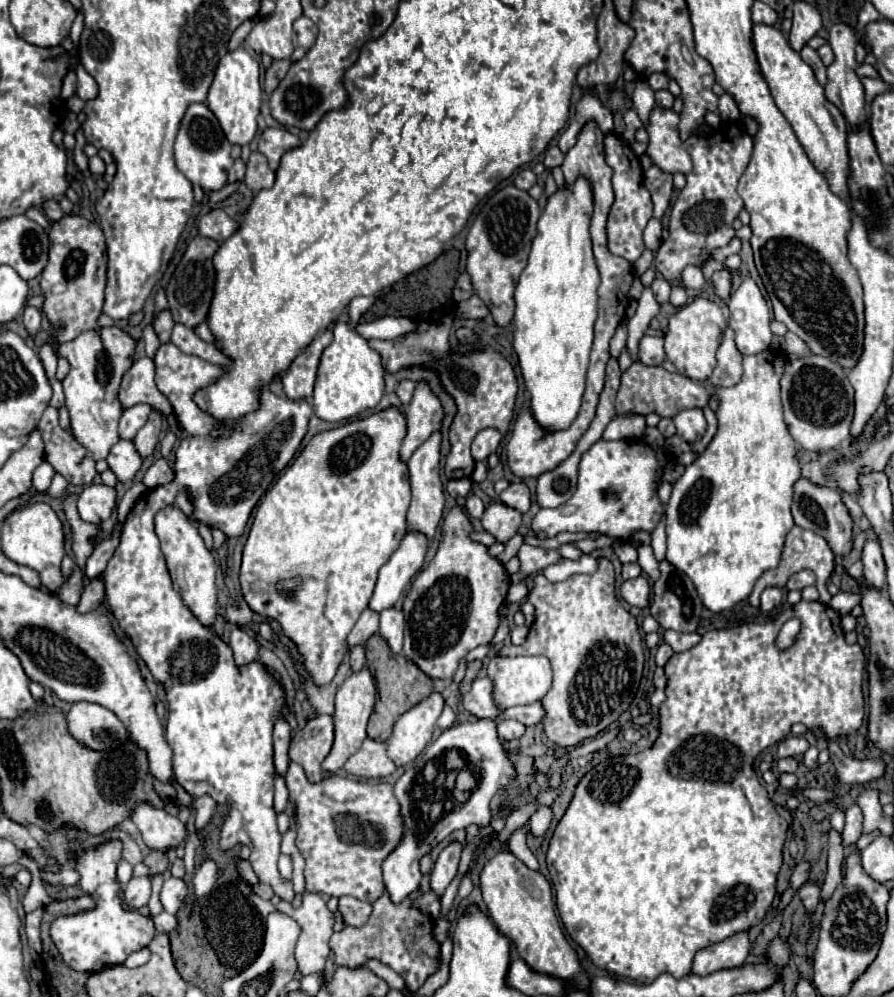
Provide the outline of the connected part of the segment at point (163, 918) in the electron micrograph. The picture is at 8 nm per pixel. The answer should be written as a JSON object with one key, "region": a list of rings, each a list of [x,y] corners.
{"region":[[[161,911],[157,917],[153,917],[155,933],[171,933],[177,927],[177,919],[165,911]]]}

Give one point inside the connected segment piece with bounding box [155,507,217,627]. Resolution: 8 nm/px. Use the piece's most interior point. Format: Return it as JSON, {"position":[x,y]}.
{"position":[192,568]}

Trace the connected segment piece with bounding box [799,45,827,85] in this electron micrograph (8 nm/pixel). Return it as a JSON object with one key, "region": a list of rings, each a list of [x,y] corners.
{"region":[[[805,45],[805,47],[799,51],[799,55],[801,55],[801,59],[803,59],[807,65],[811,65],[811,67],[813,67],[817,81],[819,81],[821,85],[825,85],[825,83],[827,83],[827,73],[825,73],[825,71],[827,71],[827,67],[823,65],[823,61],[821,61],[821,57],[819,57],[817,49],[813,49],[813,47]]]}

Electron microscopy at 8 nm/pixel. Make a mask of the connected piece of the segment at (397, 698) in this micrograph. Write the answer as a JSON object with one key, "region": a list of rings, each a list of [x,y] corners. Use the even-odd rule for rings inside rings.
{"region":[[[377,635],[377,639],[369,639],[365,643],[365,657],[367,657],[367,667],[375,677],[375,685],[377,685],[377,693],[379,693],[375,711],[369,719],[367,735],[375,741],[387,741],[391,737],[391,729],[393,729],[393,723],[397,721],[397,717],[433,693],[433,681],[415,663],[409,663],[409,659],[405,661],[403,657],[393,655],[389,651],[389,647],[385,647],[385,641],[381,639],[381,635]]]}

